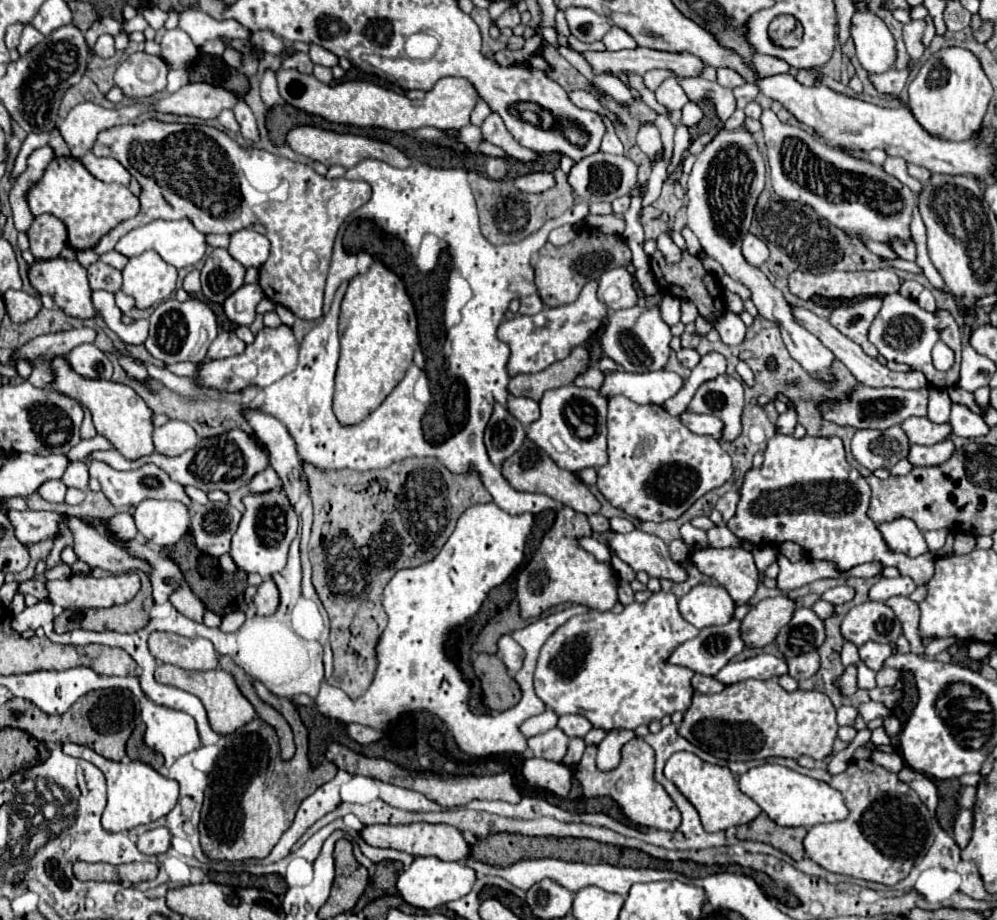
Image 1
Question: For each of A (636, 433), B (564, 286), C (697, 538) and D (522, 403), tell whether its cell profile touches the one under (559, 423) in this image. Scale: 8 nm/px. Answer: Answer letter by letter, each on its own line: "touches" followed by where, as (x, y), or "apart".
A: touches (607, 436)
B: apart
C: apart
D: touches (538, 417)

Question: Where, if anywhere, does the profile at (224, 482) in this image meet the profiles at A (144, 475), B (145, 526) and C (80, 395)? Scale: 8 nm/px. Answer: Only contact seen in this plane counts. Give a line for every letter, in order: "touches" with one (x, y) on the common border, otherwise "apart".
A: touches (138, 468)
B: apart
C: touches (130, 459)

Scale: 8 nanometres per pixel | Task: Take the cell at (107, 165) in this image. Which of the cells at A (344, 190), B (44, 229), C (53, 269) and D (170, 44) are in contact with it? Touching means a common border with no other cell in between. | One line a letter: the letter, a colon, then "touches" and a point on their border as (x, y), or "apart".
A: touches (116, 160)
B: apart
C: apart
D: apart

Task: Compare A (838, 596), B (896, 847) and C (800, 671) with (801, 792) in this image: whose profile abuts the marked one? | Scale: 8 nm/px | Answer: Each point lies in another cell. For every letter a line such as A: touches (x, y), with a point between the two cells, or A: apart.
A: apart
B: touches (844, 804)
C: apart

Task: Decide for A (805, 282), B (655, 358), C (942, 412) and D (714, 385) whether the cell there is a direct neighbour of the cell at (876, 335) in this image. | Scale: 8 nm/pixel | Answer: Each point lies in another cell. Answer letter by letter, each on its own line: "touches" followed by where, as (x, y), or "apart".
A: touches (890, 293)
B: apart
C: touches (939, 388)
D: apart

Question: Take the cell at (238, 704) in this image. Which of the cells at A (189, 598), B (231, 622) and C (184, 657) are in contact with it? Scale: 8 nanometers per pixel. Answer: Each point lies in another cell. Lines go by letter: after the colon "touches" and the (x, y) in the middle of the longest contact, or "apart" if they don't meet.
A: apart
B: apart
C: touches (187, 669)

